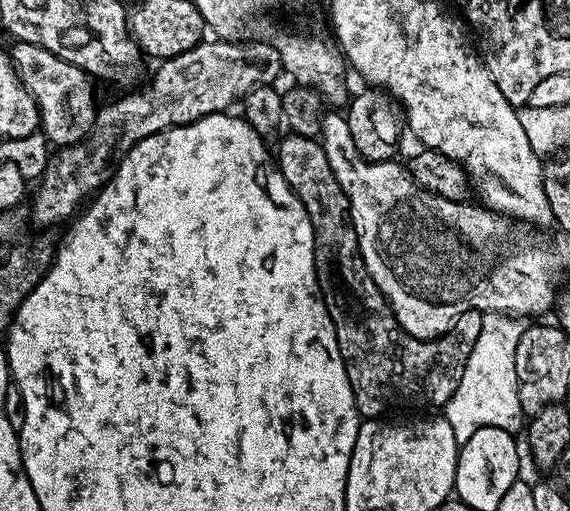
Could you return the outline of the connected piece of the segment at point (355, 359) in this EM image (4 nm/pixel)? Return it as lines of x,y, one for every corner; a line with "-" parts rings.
290,133
279,143
278,153
276,149
276,164
288,187
292,187
292,191
298,196
298,201
304,203
308,219
314,228
314,266
318,272
318,288
322,290
326,310
334,324
340,355
344,359
344,367
352,383
352,395
356,399
359,414
366,419
378,419
386,415
382,413
388,412
389,409
441,410
452,399
464,375
468,355
472,355
472,347
476,347
476,339
480,339
483,314
464,314
458,318
453,328
438,340
421,341
413,338
397,322
386,296
380,291
380,287
376,287
372,275
368,275
368,267
358,250
358,236
350,224
350,204
336,175
332,175
332,167
328,167
325,159
320,159
319,146
309,137

